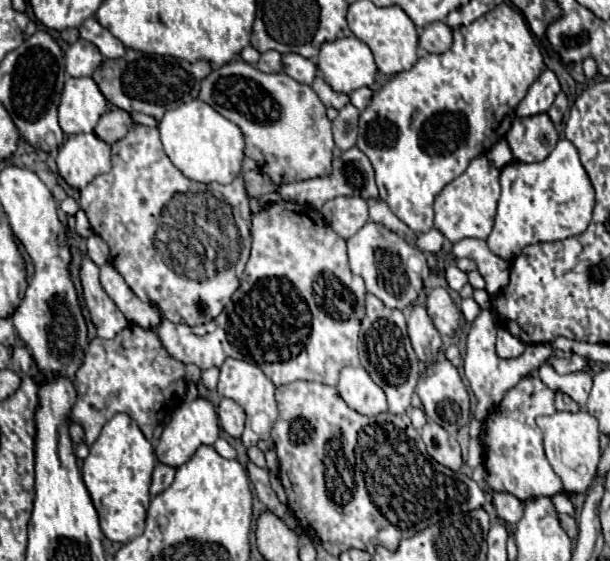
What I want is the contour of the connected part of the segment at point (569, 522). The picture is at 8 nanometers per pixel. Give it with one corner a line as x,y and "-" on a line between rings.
559,513
559,523
561,523
561,527
567,531
567,535
569,535
571,539
575,539
575,537
577,537
577,531
579,531
579,527
577,527
577,521
575,521
575,517
571,517
571,515
565,515
565,513

